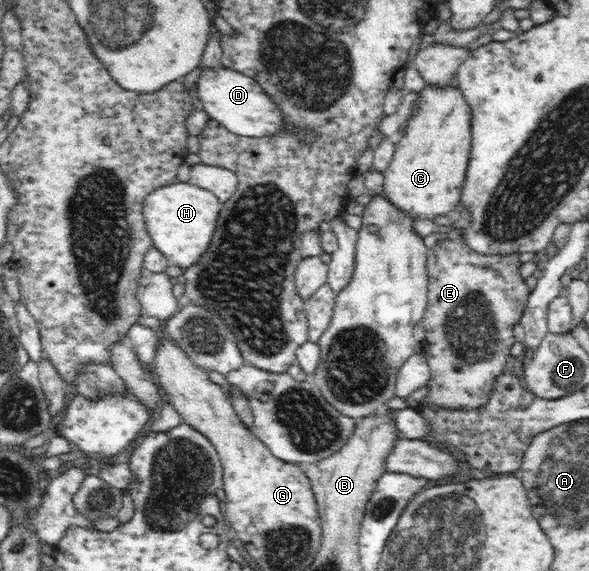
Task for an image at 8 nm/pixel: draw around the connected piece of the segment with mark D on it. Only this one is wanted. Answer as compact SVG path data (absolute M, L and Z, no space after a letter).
M215 66L201 72L197 82L196 97L211 119L224 126L231 134L251 138L275 135L285 122L277 104L264 92L264 88L249 75L236 69Z

